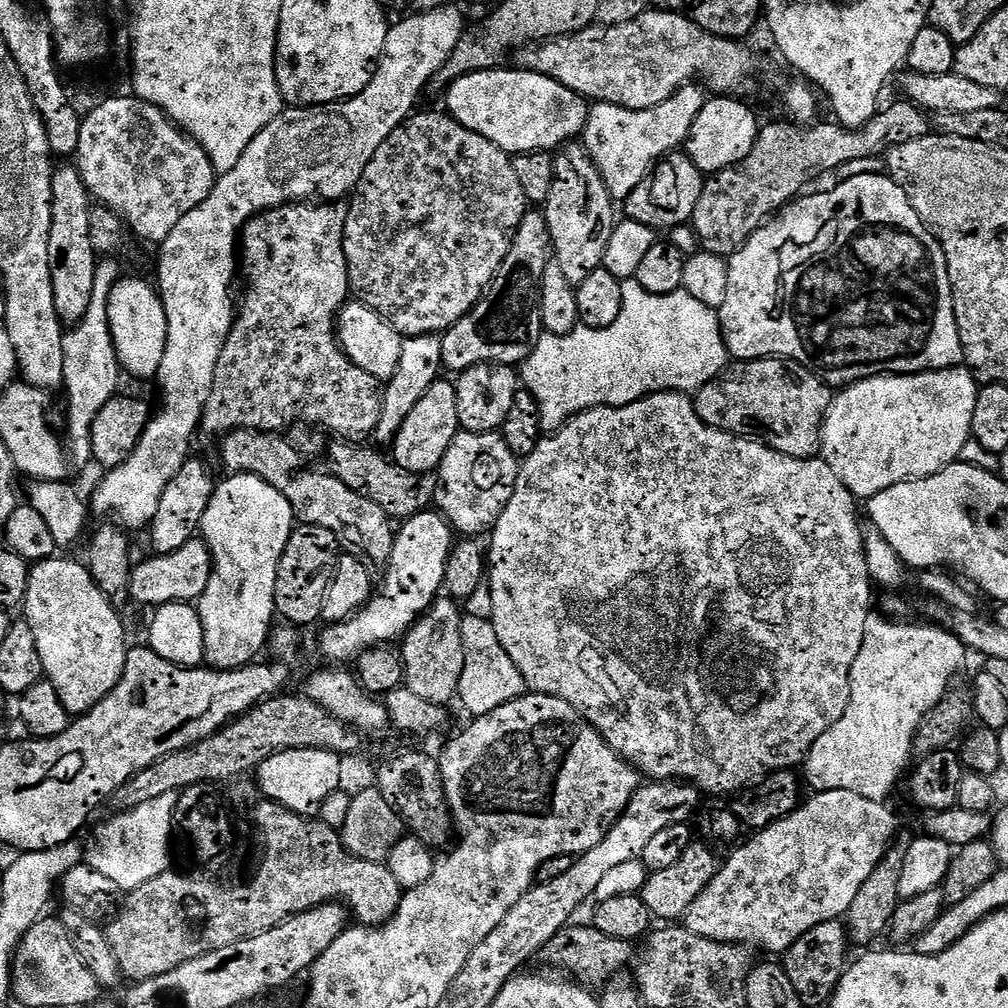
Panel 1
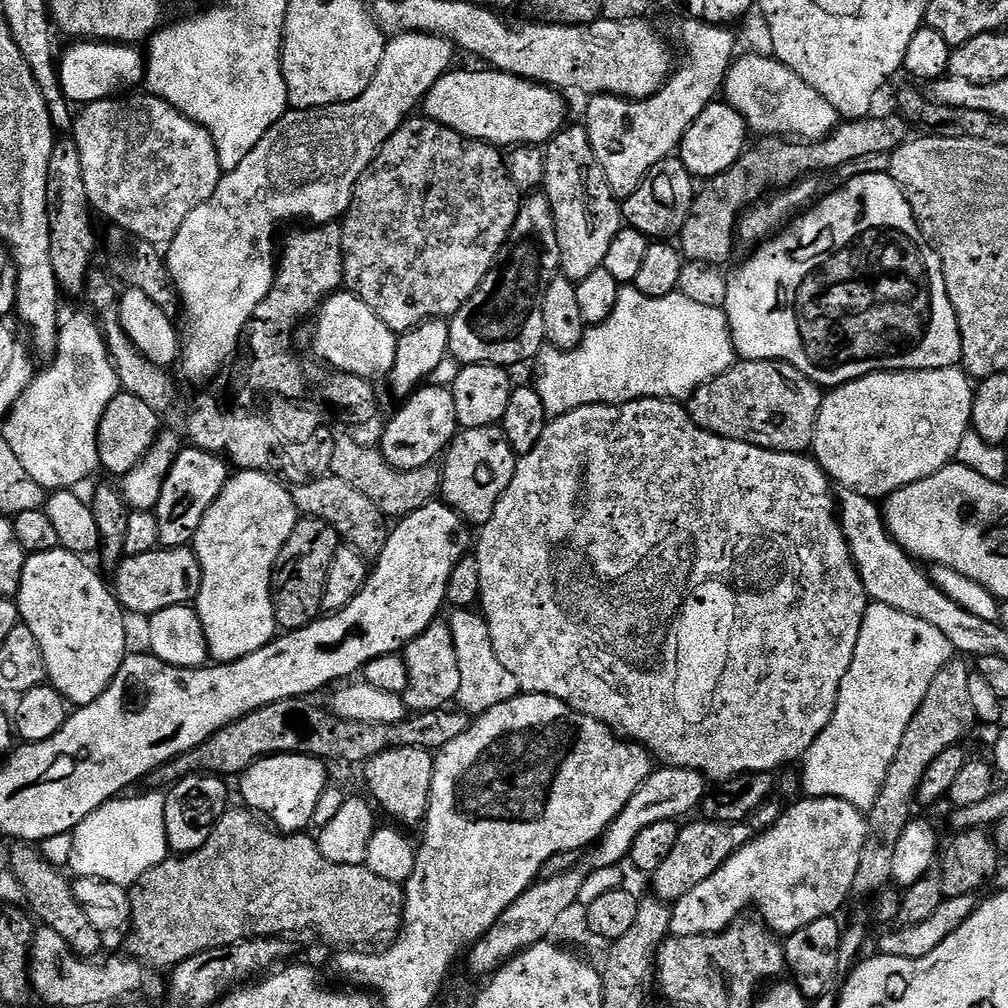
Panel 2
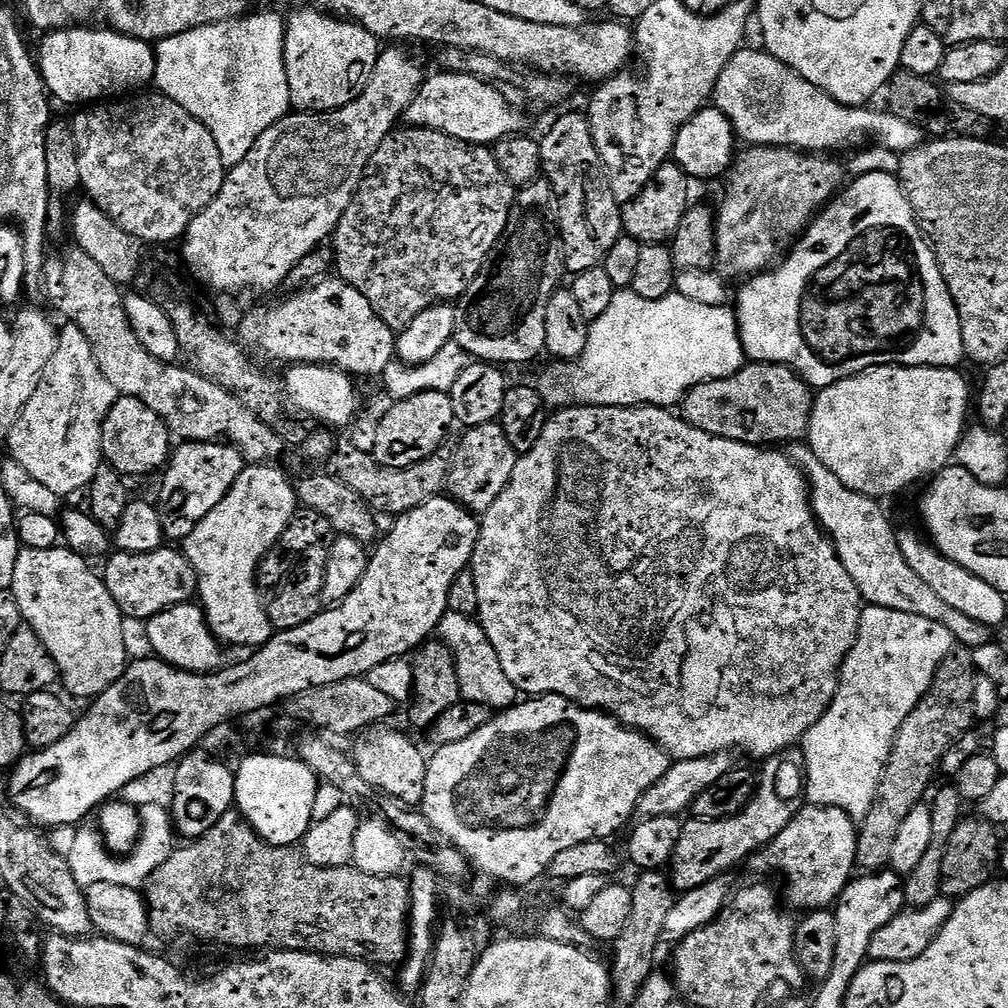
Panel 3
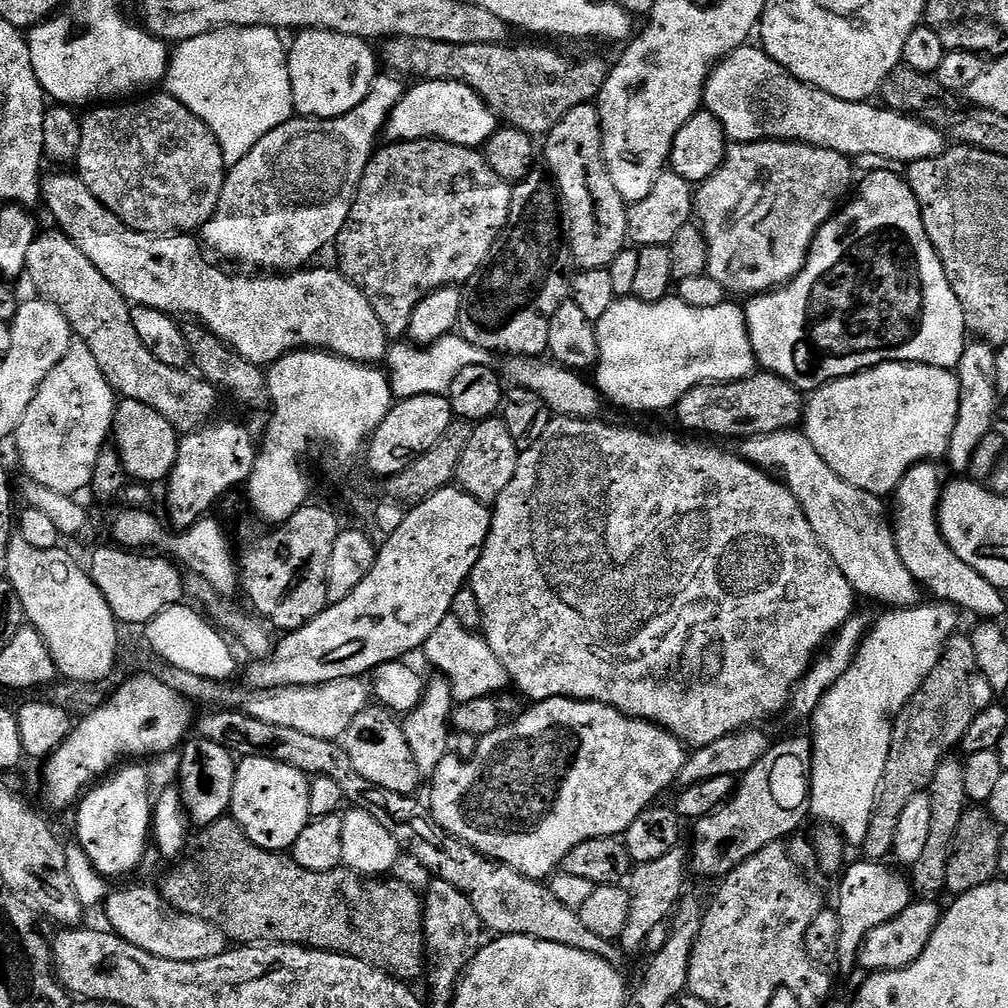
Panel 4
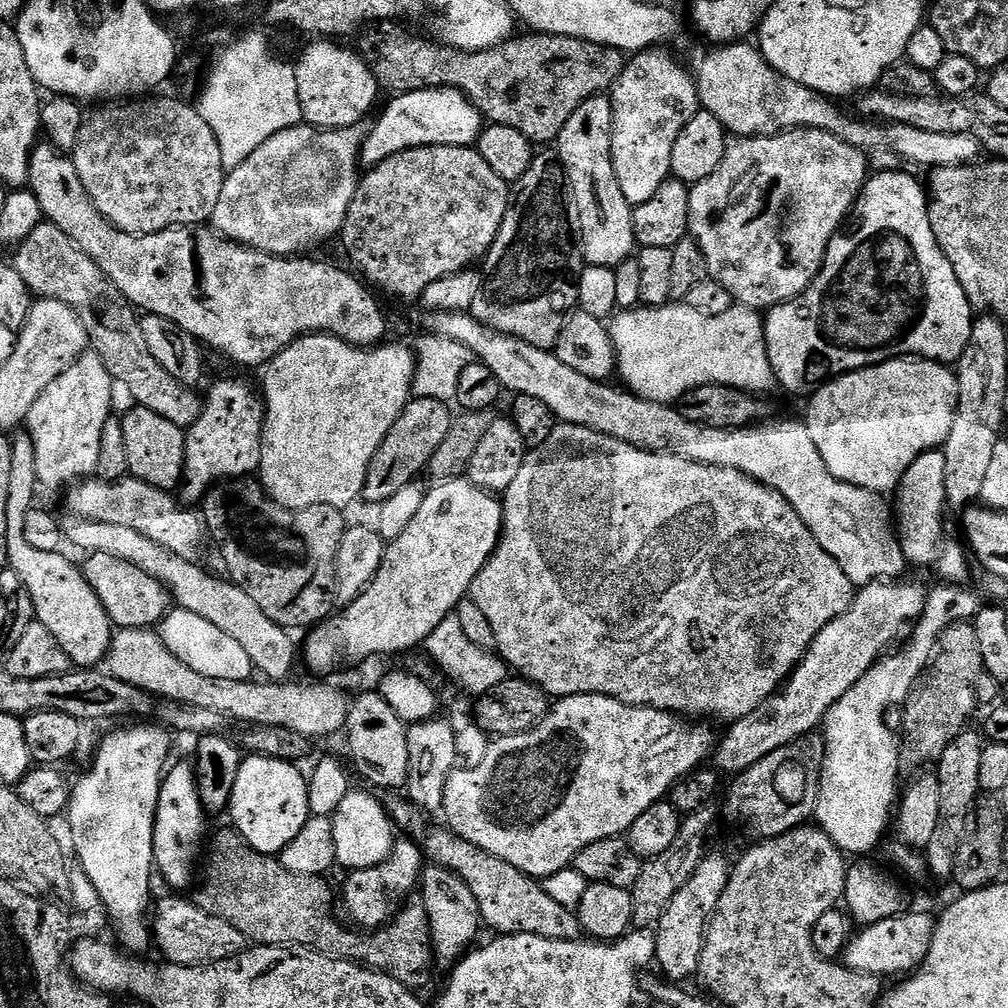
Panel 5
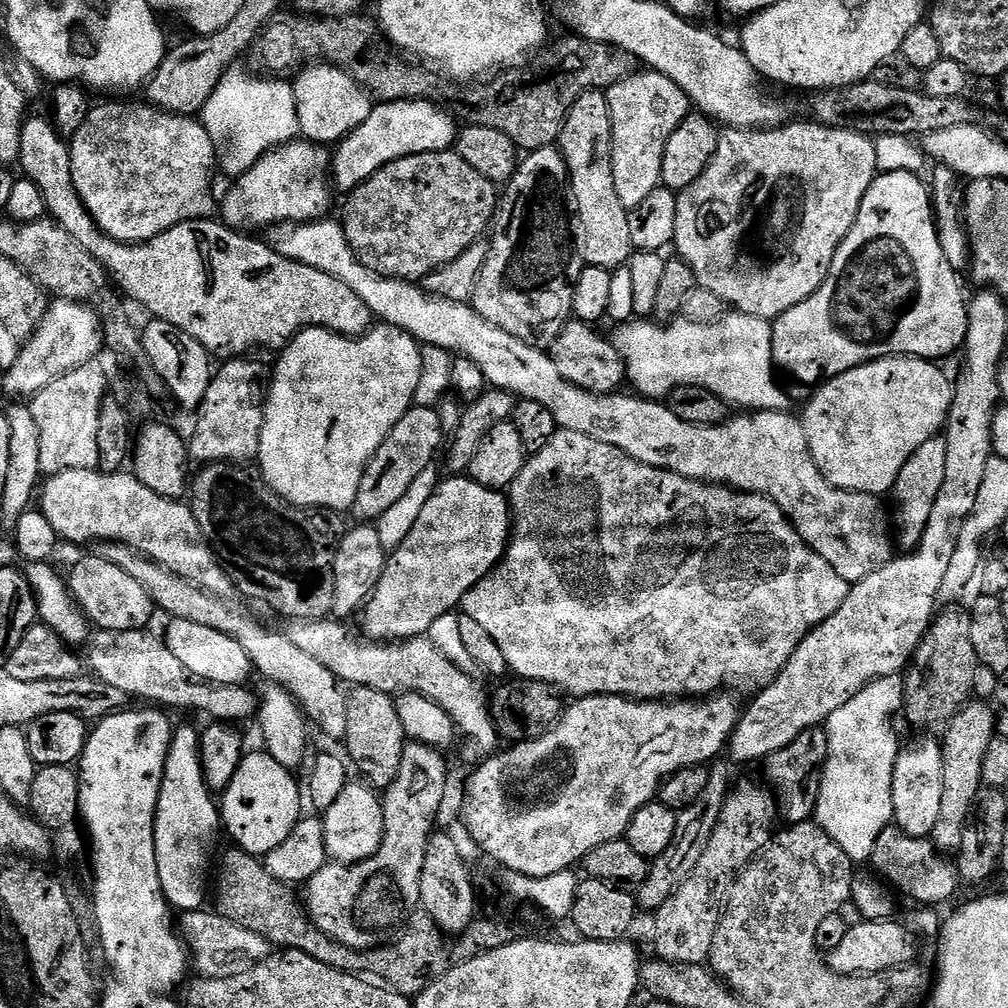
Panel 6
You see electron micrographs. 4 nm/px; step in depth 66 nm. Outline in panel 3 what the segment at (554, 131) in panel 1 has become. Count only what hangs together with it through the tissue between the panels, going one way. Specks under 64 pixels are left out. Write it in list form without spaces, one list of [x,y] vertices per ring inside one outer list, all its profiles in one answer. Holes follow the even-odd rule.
[[[440,70],[437,73],[437,76],[429,75],[425,79],[414,102],[410,102],[406,120],[411,127],[439,130],[450,138],[485,146],[495,145],[498,140],[525,131],[523,114],[512,108],[497,85],[461,72]]]

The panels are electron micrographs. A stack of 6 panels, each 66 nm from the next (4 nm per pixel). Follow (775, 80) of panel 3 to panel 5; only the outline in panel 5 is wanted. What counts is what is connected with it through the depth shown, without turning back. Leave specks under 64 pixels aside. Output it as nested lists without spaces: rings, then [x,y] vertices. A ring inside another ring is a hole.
[[[733,42],[727,46],[709,47],[709,52],[696,56],[690,63],[691,71],[696,81],[696,93],[700,96],[703,111],[714,114],[718,122],[733,137],[751,138],[753,136],[777,136],[779,132],[790,132],[793,128],[817,128],[823,132],[834,134],[839,140],[845,140],[850,146],[861,150],[871,150],[877,146],[894,150],[894,154],[901,161],[912,164],[921,164],[927,170],[945,168],[955,164],[971,164],[981,155],[980,143],[966,134],[930,134],[930,130],[914,130],[914,126],[889,124],[881,126],[871,120],[862,120],[855,115],[843,112],[839,103],[833,102],[829,97],[810,90],[774,70],[764,60],[759,47],[748,45],[748,42]]]

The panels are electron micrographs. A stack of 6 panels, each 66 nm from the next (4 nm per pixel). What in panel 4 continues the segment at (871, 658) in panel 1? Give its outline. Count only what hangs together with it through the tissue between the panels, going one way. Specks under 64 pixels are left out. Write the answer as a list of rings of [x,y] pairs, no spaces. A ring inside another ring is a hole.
[[[921,602],[914,608],[898,608],[889,611],[889,616],[881,622],[880,625],[873,627],[869,631],[865,641],[860,645],[860,649],[856,652],[854,662],[850,666],[850,670],[846,670],[846,674],[842,674],[842,678],[838,678],[838,682],[826,695],[822,698],[822,702],[816,708],[814,715],[811,717],[810,723],[816,727],[816,733],[811,733],[812,742],[812,787],[810,799],[810,812],[813,817],[817,816],[820,822],[825,825],[833,826],[844,837],[849,845],[863,845],[864,839],[870,834],[870,824],[876,813],[876,803],[880,798],[880,788],[884,782],[886,774],[886,764],[890,758],[890,750],[892,749],[892,730],[894,721],[899,716],[901,710],[910,702],[910,698],[914,698],[914,694],[922,686],[922,682],[930,674],[930,670],[934,670],[934,666],[938,662],[938,658],[943,654],[944,647],[948,644],[948,640],[957,631],[955,620],[958,615],[957,609],[952,606],[936,606],[938,608],[927,608],[927,603]]]

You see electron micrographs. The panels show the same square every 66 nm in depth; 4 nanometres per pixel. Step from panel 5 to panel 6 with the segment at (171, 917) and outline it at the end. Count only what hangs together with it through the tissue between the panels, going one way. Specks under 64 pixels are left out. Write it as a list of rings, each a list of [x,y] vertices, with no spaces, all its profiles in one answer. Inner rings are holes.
[[[215,910],[206,911],[185,911],[178,920],[178,931],[190,949],[195,971],[197,968],[200,971],[197,973],[203,979],[233,976],[272,955],[273,945],[265,936],[254,934],[254,930],[246,930],[246,926],[238,926],[238,922],[230,922],[230,918]]]

